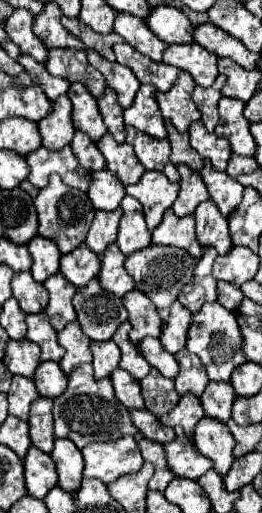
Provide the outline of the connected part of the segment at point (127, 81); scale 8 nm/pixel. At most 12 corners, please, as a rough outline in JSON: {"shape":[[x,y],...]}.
{"shape":[[94,50],[88,62],[102,72],[116,92],[122,108],[134,102],[140,88],[134,72],[118,62],[108,62]]}

